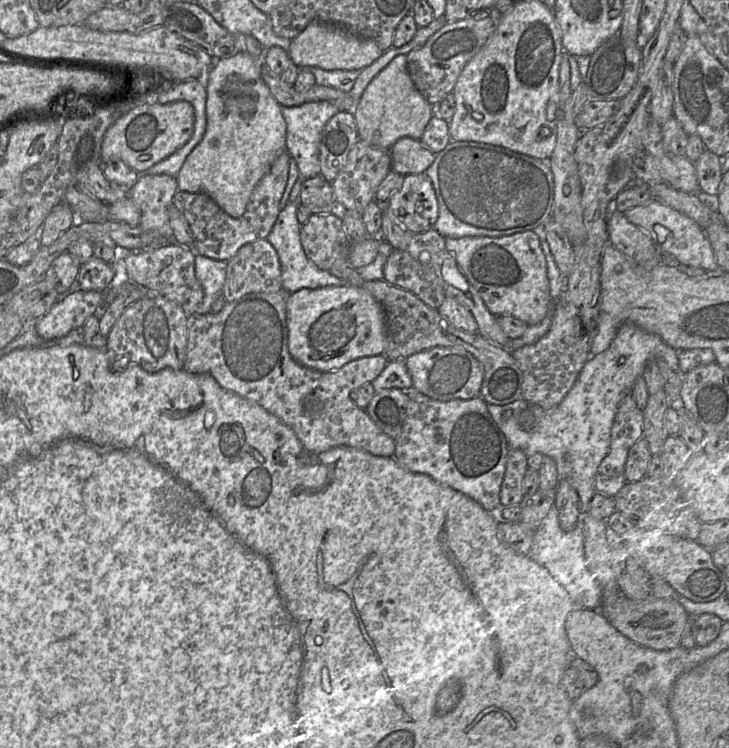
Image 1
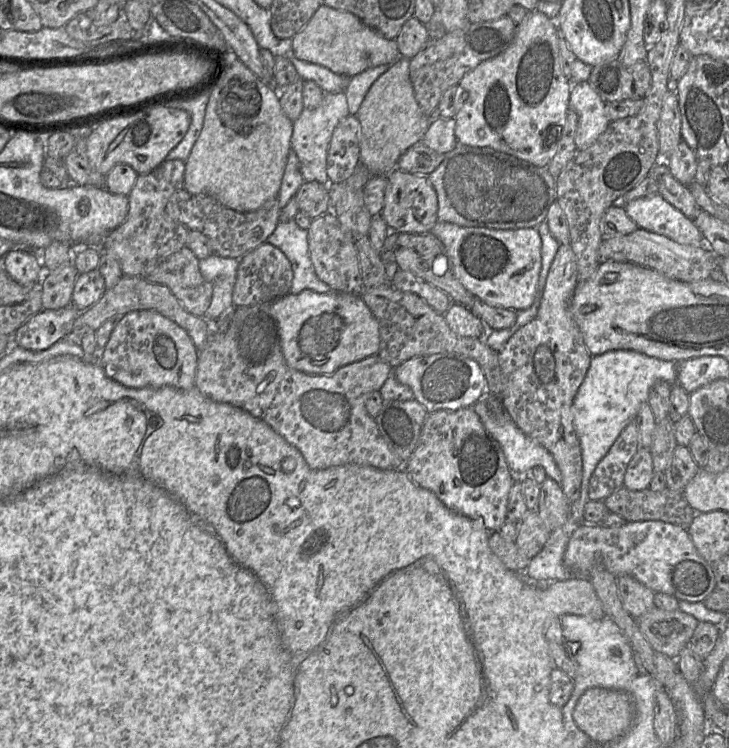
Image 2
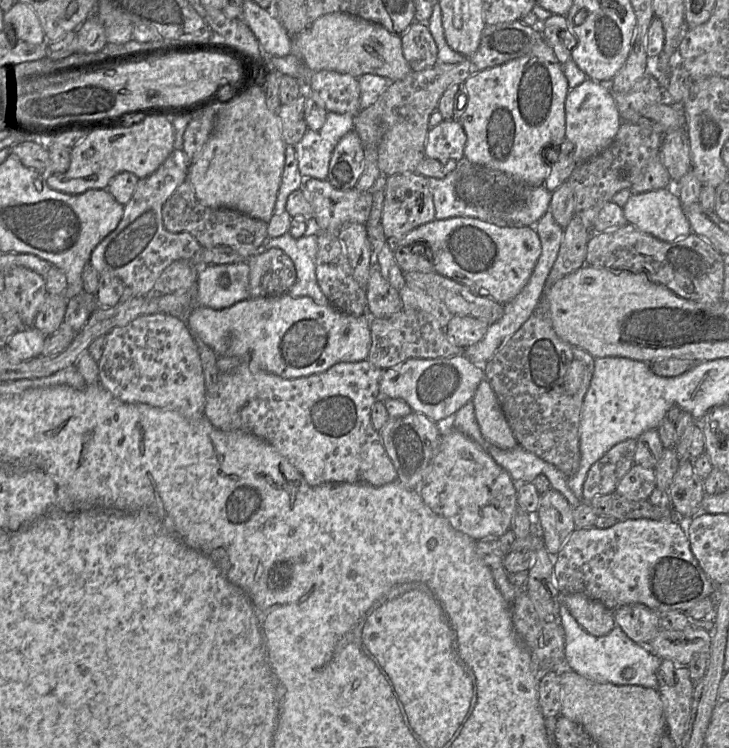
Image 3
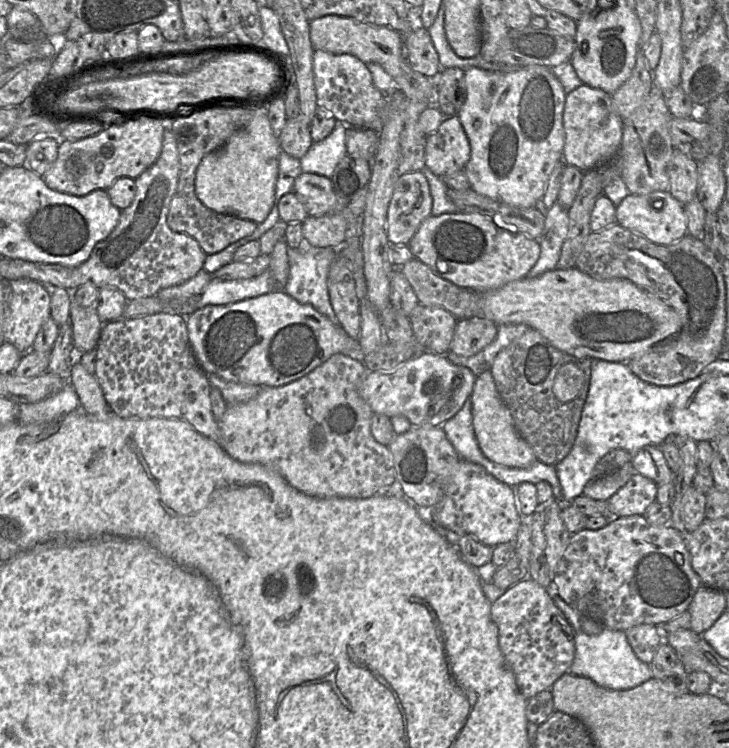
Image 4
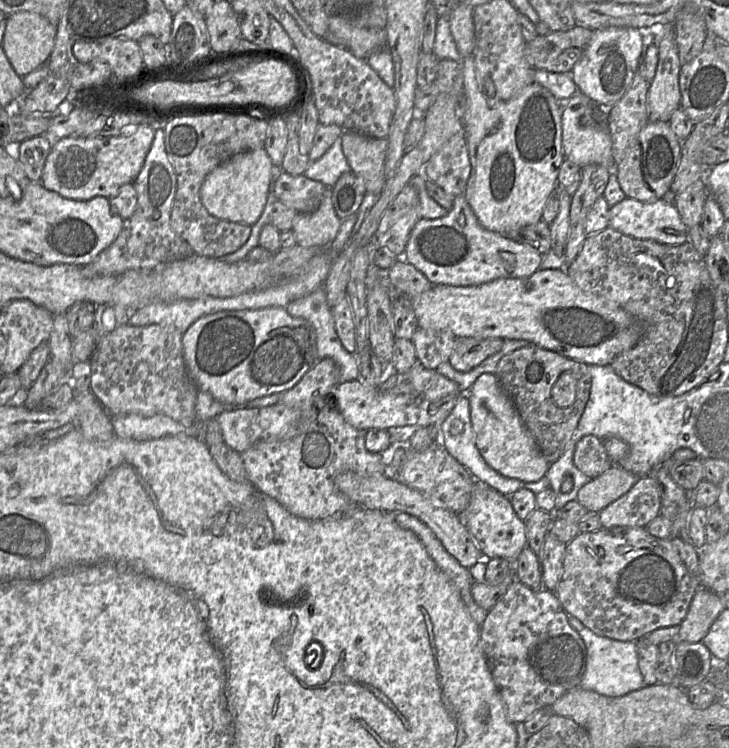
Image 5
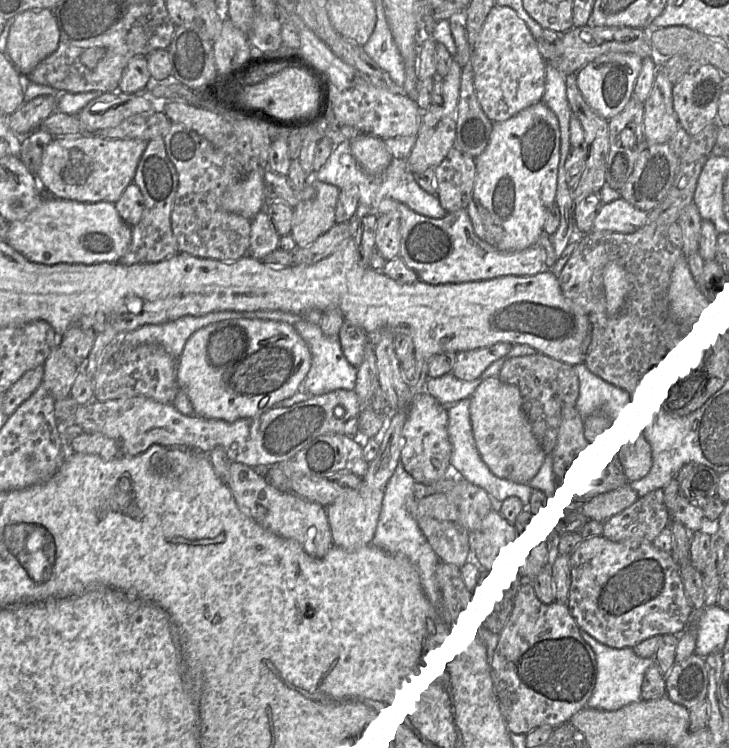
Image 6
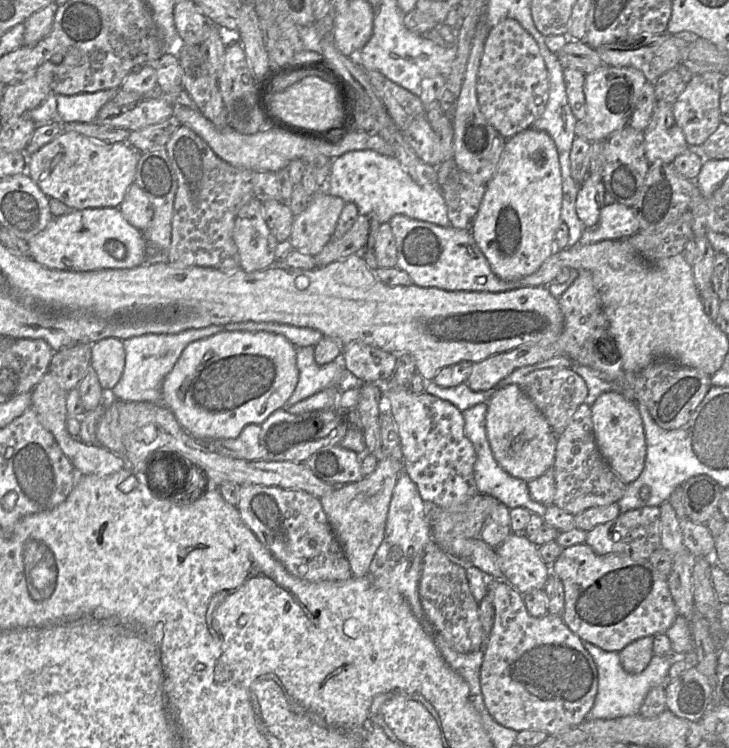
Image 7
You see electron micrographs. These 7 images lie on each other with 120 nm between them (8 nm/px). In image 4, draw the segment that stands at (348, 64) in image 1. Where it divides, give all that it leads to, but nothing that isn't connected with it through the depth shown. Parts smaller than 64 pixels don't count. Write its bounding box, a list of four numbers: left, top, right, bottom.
[310,15,438,109]

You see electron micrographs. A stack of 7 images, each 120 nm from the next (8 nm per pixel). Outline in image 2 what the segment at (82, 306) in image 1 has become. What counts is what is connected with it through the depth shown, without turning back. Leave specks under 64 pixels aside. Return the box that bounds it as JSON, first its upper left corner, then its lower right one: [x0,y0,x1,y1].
[13,304,80,350]

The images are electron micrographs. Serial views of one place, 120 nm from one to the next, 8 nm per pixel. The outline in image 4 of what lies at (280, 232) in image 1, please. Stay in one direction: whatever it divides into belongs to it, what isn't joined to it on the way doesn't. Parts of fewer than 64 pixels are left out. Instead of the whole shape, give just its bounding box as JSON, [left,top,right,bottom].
[282,243,338,324]

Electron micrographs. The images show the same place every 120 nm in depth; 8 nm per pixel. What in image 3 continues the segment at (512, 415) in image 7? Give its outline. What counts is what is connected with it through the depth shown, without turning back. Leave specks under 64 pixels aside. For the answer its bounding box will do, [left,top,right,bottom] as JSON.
[471,378,518,449]

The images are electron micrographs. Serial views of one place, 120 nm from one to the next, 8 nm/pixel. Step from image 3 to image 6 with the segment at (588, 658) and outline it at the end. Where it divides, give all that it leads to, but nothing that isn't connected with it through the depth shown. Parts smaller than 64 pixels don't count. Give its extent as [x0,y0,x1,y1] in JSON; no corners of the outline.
[579,629,656,711]

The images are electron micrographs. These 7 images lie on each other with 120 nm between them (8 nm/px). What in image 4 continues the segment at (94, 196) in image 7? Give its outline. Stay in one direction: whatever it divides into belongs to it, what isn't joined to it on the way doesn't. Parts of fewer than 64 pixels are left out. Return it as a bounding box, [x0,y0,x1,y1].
[44,118,166,196]

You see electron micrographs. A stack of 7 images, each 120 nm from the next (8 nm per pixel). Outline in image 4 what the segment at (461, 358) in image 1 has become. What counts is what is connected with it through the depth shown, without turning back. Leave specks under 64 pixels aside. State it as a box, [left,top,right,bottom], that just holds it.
[359,353,477,427]

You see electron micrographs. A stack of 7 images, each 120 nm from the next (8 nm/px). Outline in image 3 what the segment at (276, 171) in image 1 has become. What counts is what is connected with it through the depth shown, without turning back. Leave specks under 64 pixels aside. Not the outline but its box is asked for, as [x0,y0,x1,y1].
[162,179,268,259]

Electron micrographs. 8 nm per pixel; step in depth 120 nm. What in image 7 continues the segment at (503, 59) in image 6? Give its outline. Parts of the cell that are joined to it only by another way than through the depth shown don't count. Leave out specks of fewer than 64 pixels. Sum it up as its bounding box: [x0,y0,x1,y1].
[476,18,549,140]

